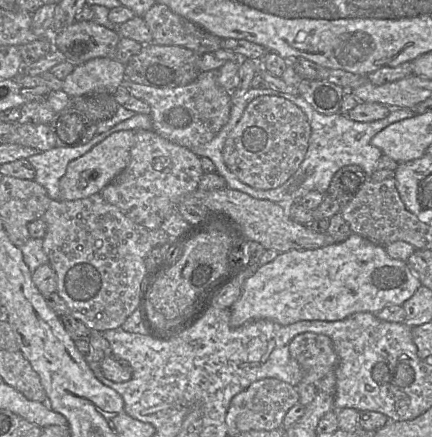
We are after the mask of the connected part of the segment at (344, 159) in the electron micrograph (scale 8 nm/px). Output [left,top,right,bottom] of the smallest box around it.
[191,87,416,205]

